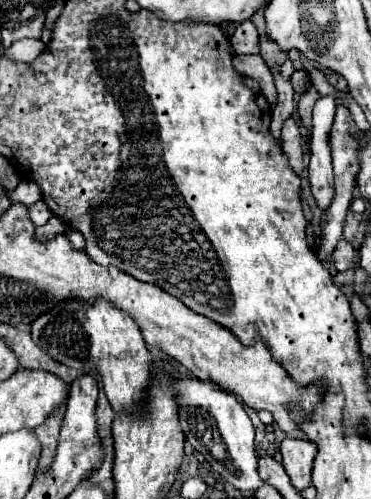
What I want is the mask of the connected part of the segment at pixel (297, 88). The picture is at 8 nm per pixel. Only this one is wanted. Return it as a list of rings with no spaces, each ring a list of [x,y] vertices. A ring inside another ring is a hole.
[[[303,70],[295,71],[290,81],[295,93],[302,94],[307,90],[308,76]]]

